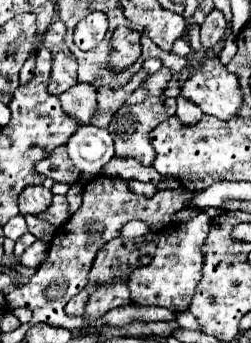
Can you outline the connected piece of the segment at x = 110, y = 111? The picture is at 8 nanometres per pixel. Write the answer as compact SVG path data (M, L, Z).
M140 70L126 86L118 88L118 90L112 90L112 88L98 88L98 106L96 106L96 112L90 120L92 126L98 126L98 128L106 128L110 124L110 118L116 114L116 110L128 100L128 96L148 78L150 74L146 70Z

